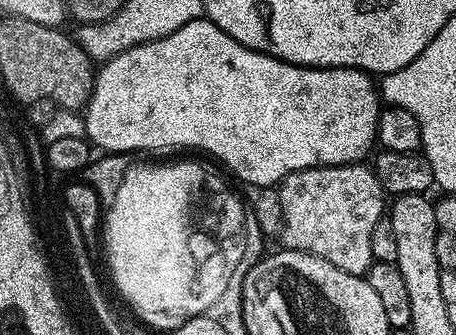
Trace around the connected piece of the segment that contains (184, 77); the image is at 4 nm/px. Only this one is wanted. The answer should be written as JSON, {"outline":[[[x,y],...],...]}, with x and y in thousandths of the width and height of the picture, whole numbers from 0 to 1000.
{"outline":[[[434,48],[404,66],[399,84],[390,84],[390,96],[373,96],[373,107],[254,161],[221,197],[228,200],[208,212],[202,272],[193,284],[180,349],[193,424],[211,442],[221,436],[219,448],[228,454],[281,466],[289,460],[287,448],[368,448],[375,436],[423,436],[425,445],[450,448],[452,457],[467,460],[478,481],[493,484],[531,540],[544,543],[546,558],[603,558],[647,507],[669,507],[682,496],[750,496],[757,484],[796,475],[796,460],[825,424],[825,358],[833,343],[838,304],[829,290],[827,248],[800,212],[647,197],[643,185],[623,185],[614,173],[522,131],[513,107],[487,96],[487,84],[478,84],[478,72],[469,72],[454,48]]]}

